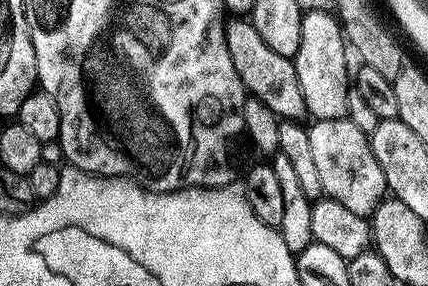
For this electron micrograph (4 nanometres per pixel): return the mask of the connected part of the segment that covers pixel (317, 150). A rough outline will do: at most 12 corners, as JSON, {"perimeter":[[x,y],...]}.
{"perimeter":[[349,117],[309,127],[325,197],[373,214],[387,197],[366,133]]}

